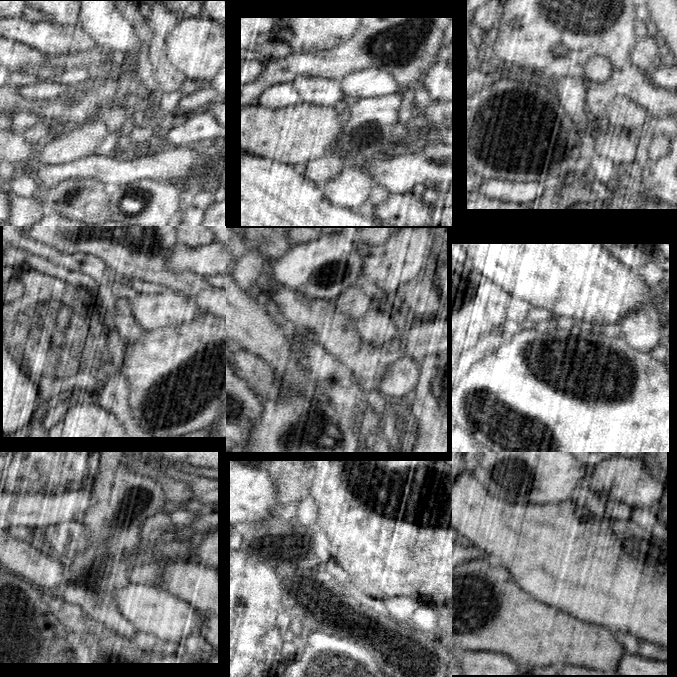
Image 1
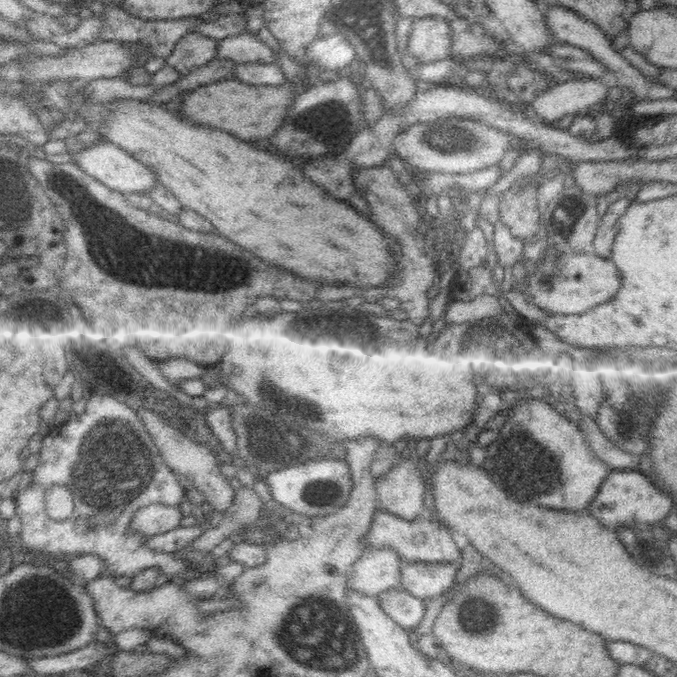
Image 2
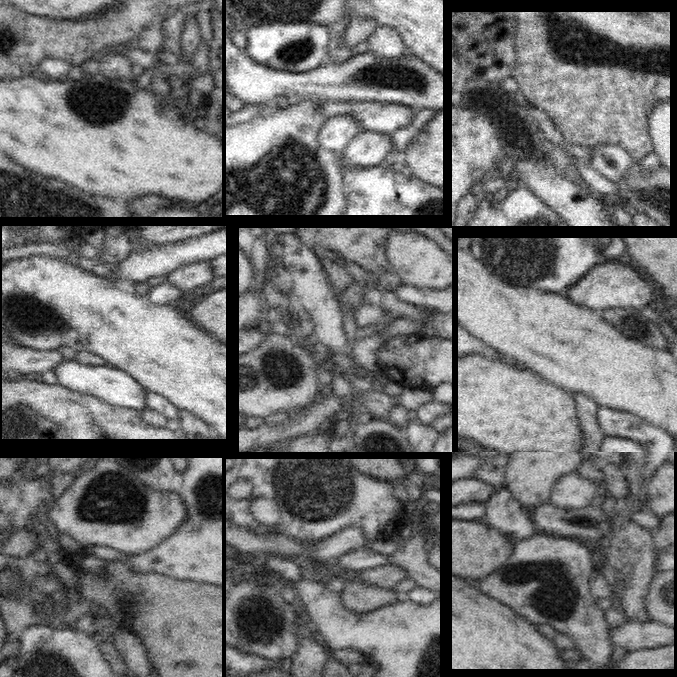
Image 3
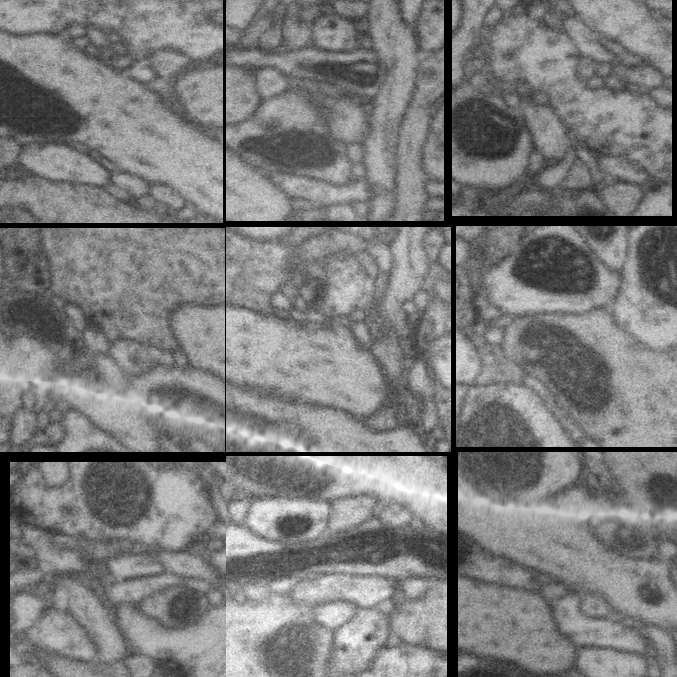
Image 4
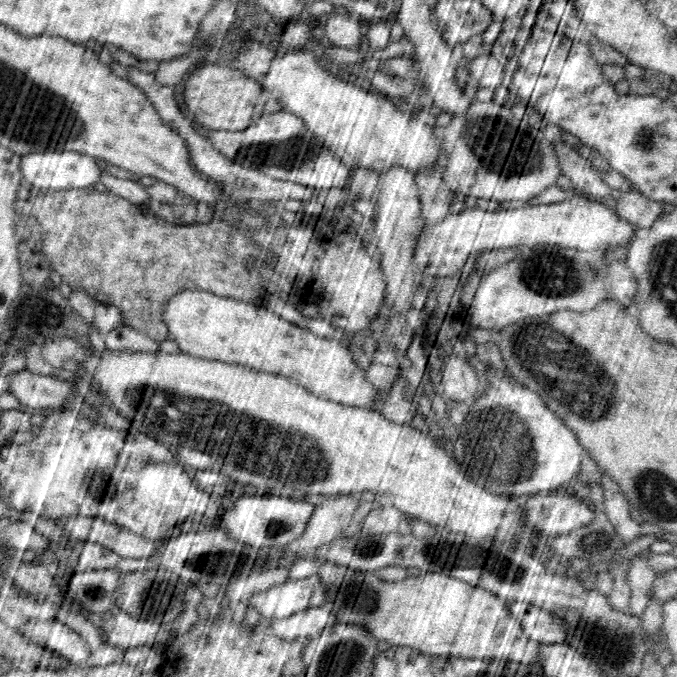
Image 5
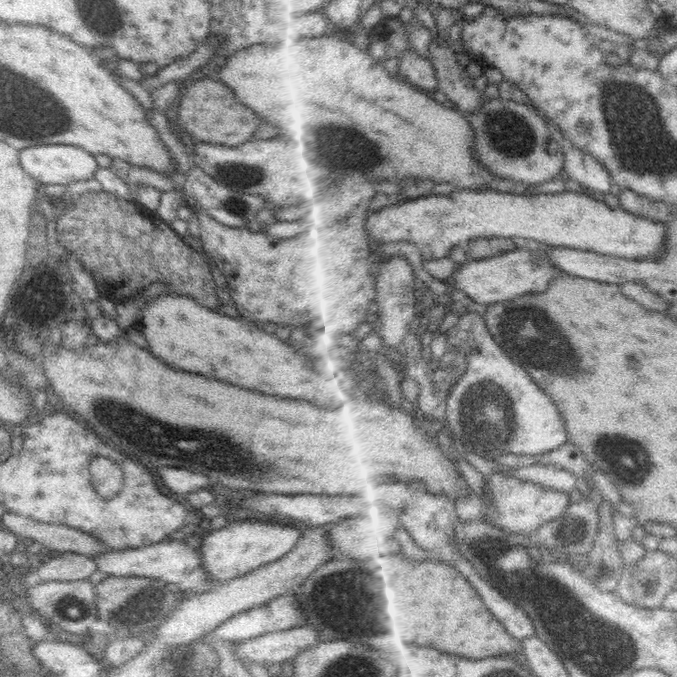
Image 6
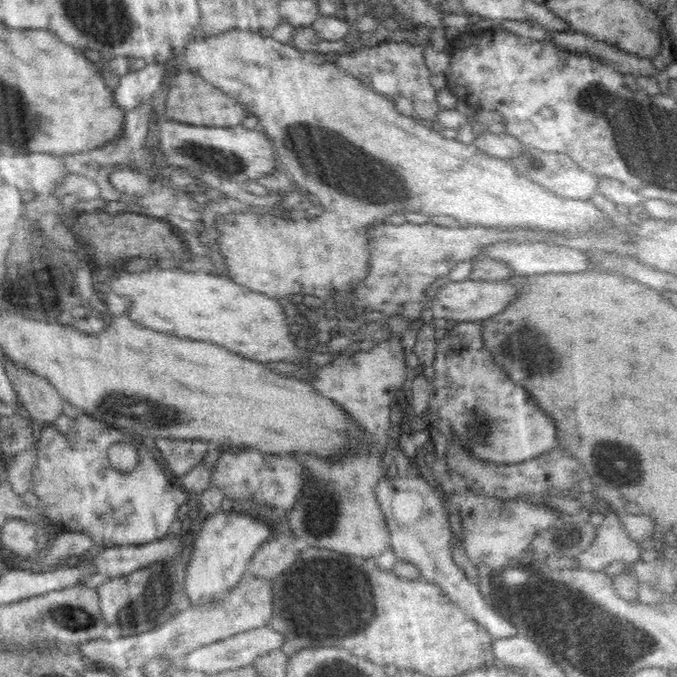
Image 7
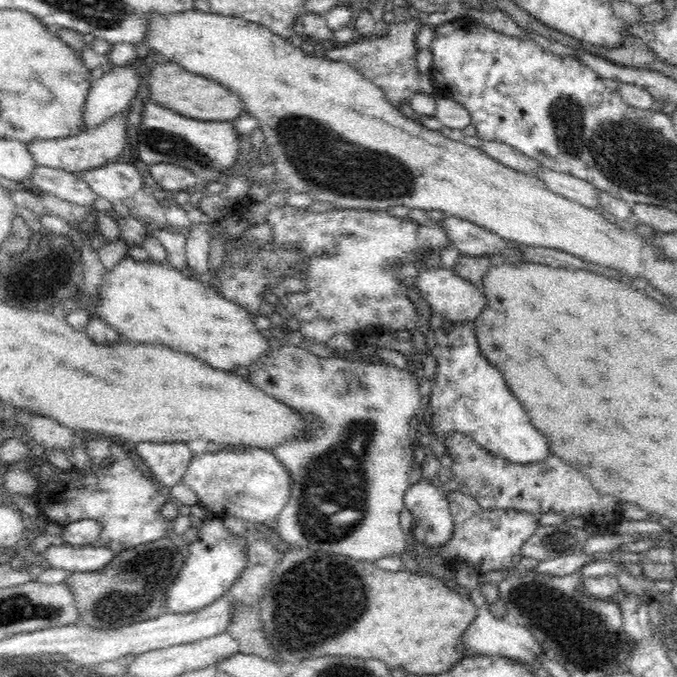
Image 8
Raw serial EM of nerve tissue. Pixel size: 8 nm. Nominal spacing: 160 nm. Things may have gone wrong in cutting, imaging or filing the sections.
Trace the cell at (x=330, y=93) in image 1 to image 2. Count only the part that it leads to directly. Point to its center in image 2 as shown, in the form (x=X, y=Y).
(x=242, y=48)

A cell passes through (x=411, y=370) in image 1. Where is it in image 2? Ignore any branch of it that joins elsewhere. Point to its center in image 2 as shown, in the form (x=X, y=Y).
(x=405, y=610)

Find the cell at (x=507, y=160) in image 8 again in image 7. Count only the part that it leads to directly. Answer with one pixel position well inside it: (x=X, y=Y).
(x=504, y=147)

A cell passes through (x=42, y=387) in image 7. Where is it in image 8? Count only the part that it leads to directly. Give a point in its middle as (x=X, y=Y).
(x=51, y=436)

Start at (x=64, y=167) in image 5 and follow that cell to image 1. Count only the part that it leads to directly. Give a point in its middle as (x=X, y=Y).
(x=152, y=610)

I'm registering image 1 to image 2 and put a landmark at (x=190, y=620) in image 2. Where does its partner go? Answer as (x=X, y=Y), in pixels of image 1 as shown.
(x=654, y=168)

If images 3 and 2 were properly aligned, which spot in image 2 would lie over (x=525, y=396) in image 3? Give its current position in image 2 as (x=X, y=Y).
(x=527, y=622)

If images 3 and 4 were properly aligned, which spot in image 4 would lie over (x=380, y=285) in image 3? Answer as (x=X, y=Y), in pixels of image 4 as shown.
(x=579, y=45)

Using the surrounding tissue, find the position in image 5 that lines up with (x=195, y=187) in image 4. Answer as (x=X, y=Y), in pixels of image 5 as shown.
(x=207, y=192)

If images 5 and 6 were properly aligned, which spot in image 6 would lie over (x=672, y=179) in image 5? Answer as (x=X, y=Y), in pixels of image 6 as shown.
(x=665, y=168)

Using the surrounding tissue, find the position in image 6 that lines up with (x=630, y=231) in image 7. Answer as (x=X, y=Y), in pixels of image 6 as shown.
(x=609, y=229)

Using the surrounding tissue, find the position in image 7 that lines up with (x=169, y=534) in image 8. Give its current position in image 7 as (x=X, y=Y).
(x=173, y=533)

